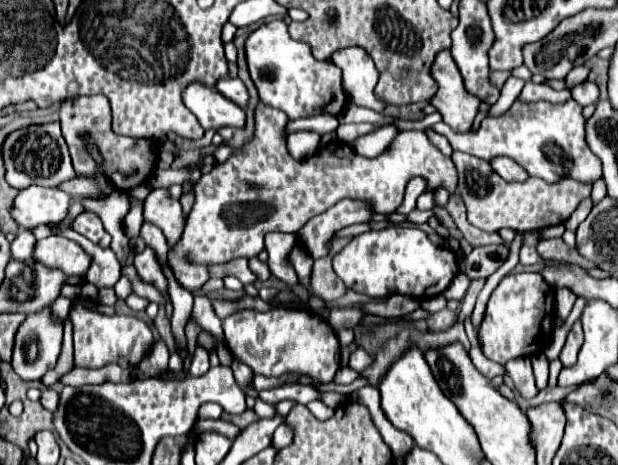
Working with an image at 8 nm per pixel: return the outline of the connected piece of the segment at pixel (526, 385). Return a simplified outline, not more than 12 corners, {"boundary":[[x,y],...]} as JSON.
{"boundary":[[529,357],[505,365],[521,397],[537,393]]}

